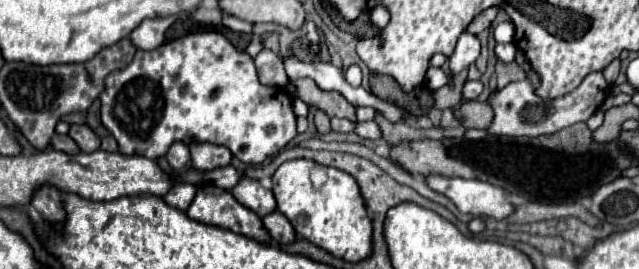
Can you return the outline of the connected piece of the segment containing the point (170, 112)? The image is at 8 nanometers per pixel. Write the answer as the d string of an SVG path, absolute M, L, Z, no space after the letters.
M214 31L190 33L154 51L138 51L126 69L112 71L100 95L102 125L116 137L120 153L158 159L174 141L208 141L224 145L244 163L258 165L286 147L296 135L292 97L282 87L260 85L254 59L238 51L224 35Z

